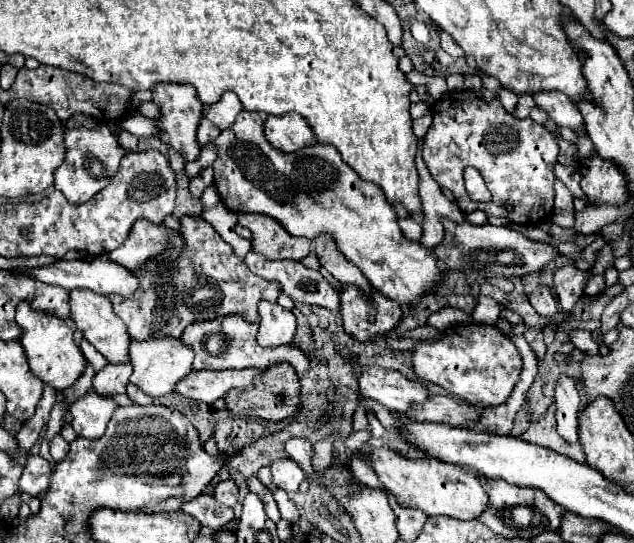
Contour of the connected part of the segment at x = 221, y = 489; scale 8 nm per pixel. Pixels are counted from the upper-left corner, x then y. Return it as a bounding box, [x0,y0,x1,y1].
[213,480,239,506]

